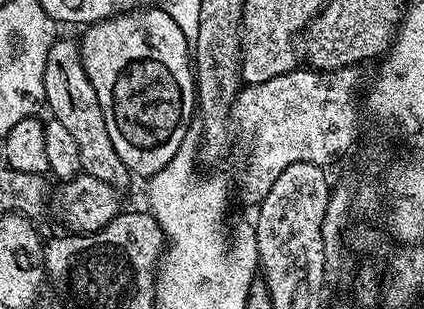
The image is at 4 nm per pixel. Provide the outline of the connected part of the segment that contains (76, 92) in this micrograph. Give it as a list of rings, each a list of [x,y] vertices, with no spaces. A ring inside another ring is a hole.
[[[56,39],[49,57],[45,62],[45,96],[46,105],[51,106],[50,113],[61,124],[65,124],[73,140],[77,140],[77,148],[81,152],[82,173],[97,176],[97,180],[105,180],[105,184],[114,190],[126,191],[127,185],[133,181],[133,175],[125,166],[125,160],[117,156],[117,148],[113,148],[113,140],[109,140],[109,128],[105,128],[105,116],[101,112],[101,104],[97,100],[97,92],[93,92],[93,84],[83,67],[78,43],[72,39]]]

